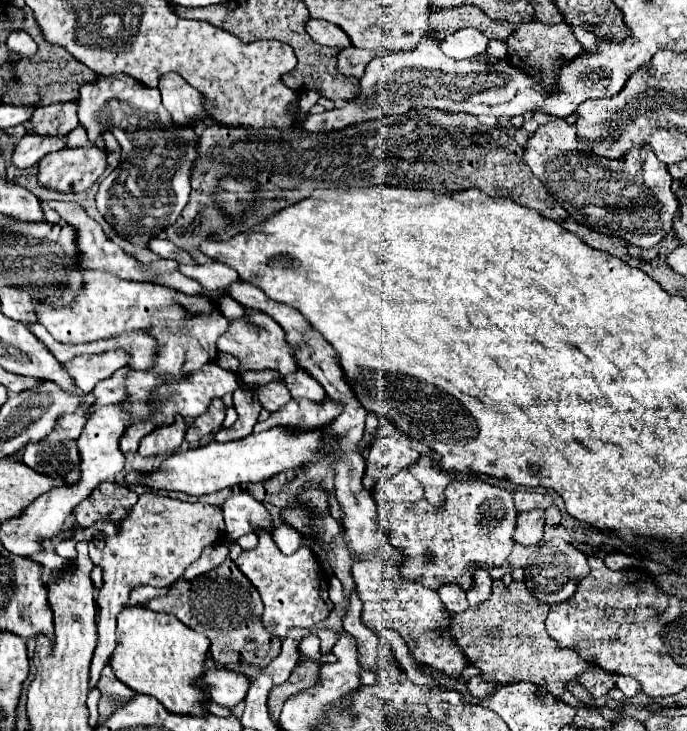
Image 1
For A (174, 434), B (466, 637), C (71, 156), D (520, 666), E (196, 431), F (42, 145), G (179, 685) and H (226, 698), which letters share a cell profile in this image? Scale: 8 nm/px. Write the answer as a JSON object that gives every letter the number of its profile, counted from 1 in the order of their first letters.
{"A":1,"B":2,"C":3,"D":2,"E":4,"F":5,"G":6,"H":7}

